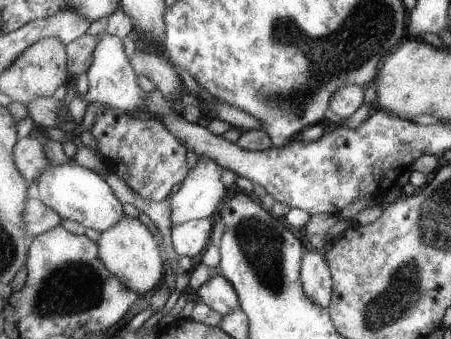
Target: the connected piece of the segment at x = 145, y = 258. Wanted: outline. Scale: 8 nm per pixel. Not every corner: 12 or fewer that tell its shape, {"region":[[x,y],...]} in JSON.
{"region":[[125,215],[101,232],[100,260],[139,296],[163,282],[157,240]]}

